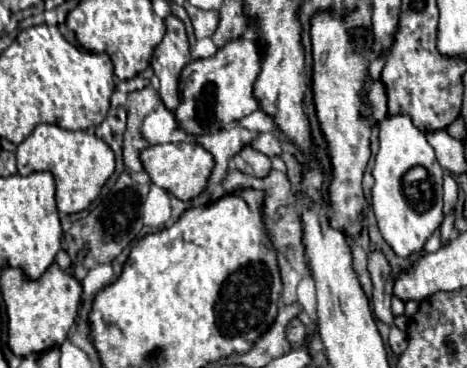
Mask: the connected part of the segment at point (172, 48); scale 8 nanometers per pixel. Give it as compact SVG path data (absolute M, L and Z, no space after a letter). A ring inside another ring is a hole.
M177 16L165 18L167 34L159 42L153 52L153 70L161 80L159 96L167 110L175 110L179 106L179 76L185 64L191 60L189 42L185 34L185 26Z

